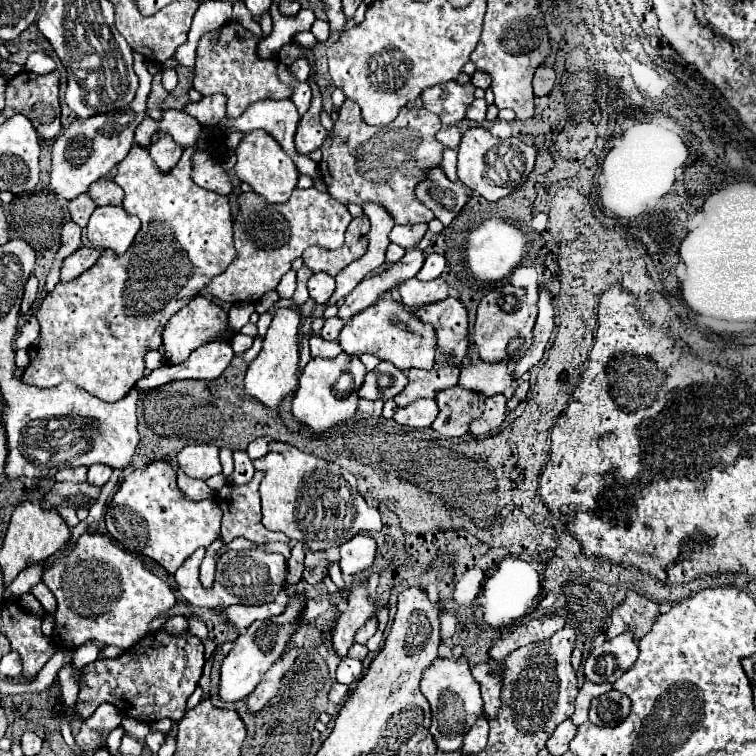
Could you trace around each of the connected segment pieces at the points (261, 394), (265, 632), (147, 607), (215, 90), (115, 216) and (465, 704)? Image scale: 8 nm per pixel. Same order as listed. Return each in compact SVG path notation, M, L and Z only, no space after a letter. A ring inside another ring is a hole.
M290 308L276 310L274 320L262 342L262 350L248 366L248 372L244 378L246 394L256 398L266 408L278 408L282 404L282 400L298 384L298 378L296 378L296 372L298 372L298 342L296 342L298 324L300 324L300 316L296 310L290 310Z
M300 592L288 594L288 604L282 614L272 616L270 620L252 622L250 628L234 640L234 648L228 652L220 668L220 698L222 700L236 702L240 698L246 698L258 686L258 682L262 680L266 670L272 666L272 662L276 662L286 650L292 634L302 624L306 624L304 608L306 608L306 598L300 596Z
M90 532L80 536L72 558L44 570L42 582L58 600L54 640L60 648L78 648L96 640L102 646L114 644L126 650L148 632L156 616L166 614L176 604L172 590L134 554L116 546L110 536Z
M228 22L220 30L204 36L198 44L196 54L196 66L194 66L194 88L204 96L224 94L226 100L226 116L238 118L252 102L272 98L282 100L290 98L292 90L282 84L276 76L276 60L260 60L256 56L256 44L258 36L248 32L238 22ZM218 38L216 44L212 40Z
M100 206L88 222L88 240L94 248L124 254L140 230L140 220L122 206Z
M436 658L436 662L422 674L420 690L430 702L432 708L432 724L430 734L434 736L436 748L440 752L456 752L462 748L464 734L476 724L482 716L482 698L480 698L480 684L472 678L466 658Z

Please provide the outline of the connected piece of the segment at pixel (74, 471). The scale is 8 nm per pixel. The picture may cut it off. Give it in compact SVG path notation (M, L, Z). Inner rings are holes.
M80 466L80 468L64 468L60 472L56 472L56 480L58 482L84 482L86 480L86 466Z

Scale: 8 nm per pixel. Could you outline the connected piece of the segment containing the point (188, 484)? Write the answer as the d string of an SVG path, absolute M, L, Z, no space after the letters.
M182 470L176 472L178 474L178 488L180 492L188 498L188 500L206 500L206 498L216 498L216 492L208 488L208 484L204 480L196 480L196 478L188 478Z

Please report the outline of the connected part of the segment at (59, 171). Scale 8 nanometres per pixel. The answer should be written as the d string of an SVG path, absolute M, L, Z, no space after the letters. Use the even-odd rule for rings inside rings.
M134 52L134 72L144 74L144 78L140 78L138 92L128 106L124 106L116 112L108 112L108 114L96 114L90 118L76 118L56 138L56 142L52 144L50 186L58 196L72 200L78 194L88 192L88 186L92 182L106 176L116 164L120 164L126 158L126 154L134 142L134 130L142 122L142 118L146 116L146 98L150 94L150 84L152 84L152 74L148 72L146 66L148 66L148 60L140 52Z

